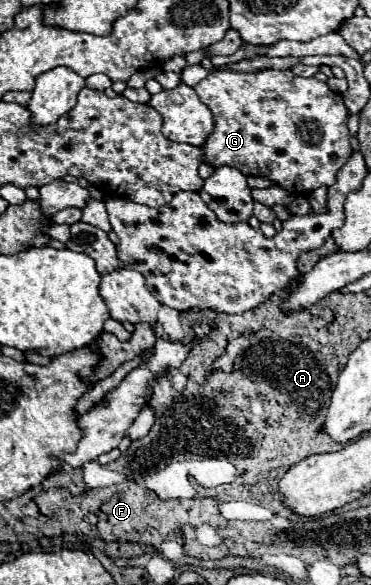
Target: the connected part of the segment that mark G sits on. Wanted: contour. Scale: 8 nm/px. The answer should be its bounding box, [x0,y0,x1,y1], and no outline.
[195,70,353,196]

